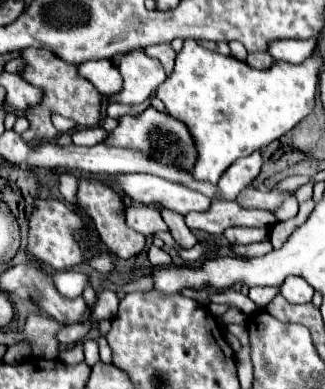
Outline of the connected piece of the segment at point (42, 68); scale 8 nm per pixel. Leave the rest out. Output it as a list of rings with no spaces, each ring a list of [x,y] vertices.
[[[28,47],[22,51],[22,57],[28,61],[26,71],[22,73],[22,77],[44,89],[44,101],[42,105],[28,109],[28,121],[30,121],[30,129],[22,133],[22,137],[26,141],[50,141],[58,135],[58,131],[52,127],[50,123],[50,113],[60,113],[68,119],[76,119],[78,125],[82,127],[94,127],[100,121],[100,93],[94,89],[94,85],[86,79],[82,79],[76,73],[76,65],[70,65],[62,59],[58,59],[52,51],[46,49],[36,49],[36,47]]]

